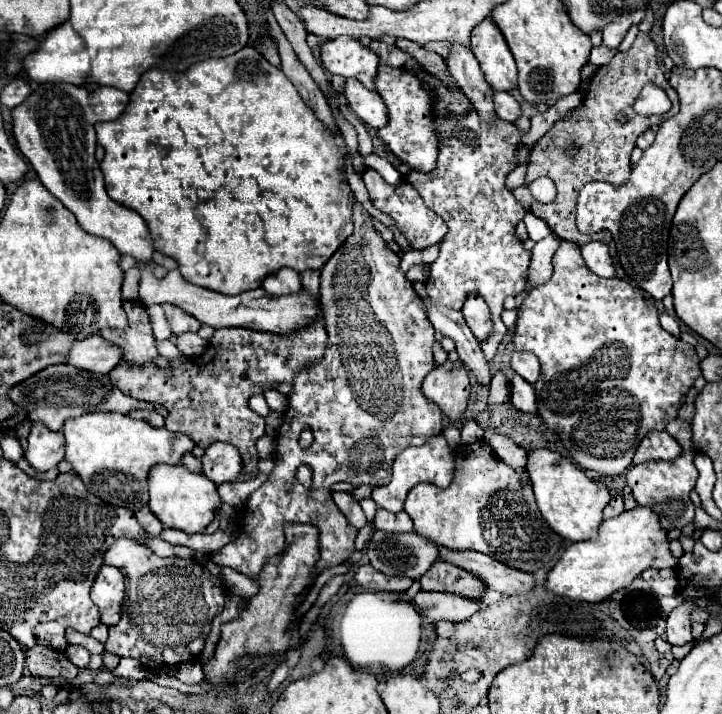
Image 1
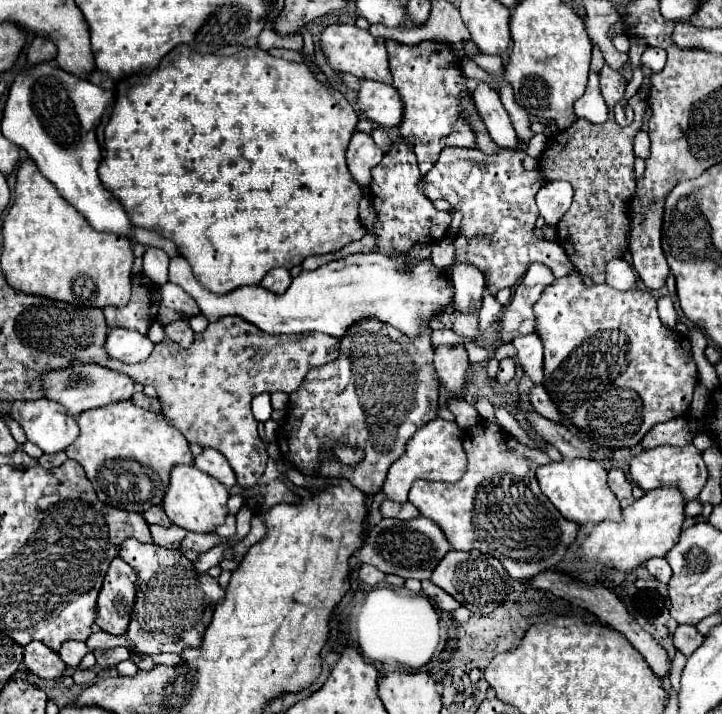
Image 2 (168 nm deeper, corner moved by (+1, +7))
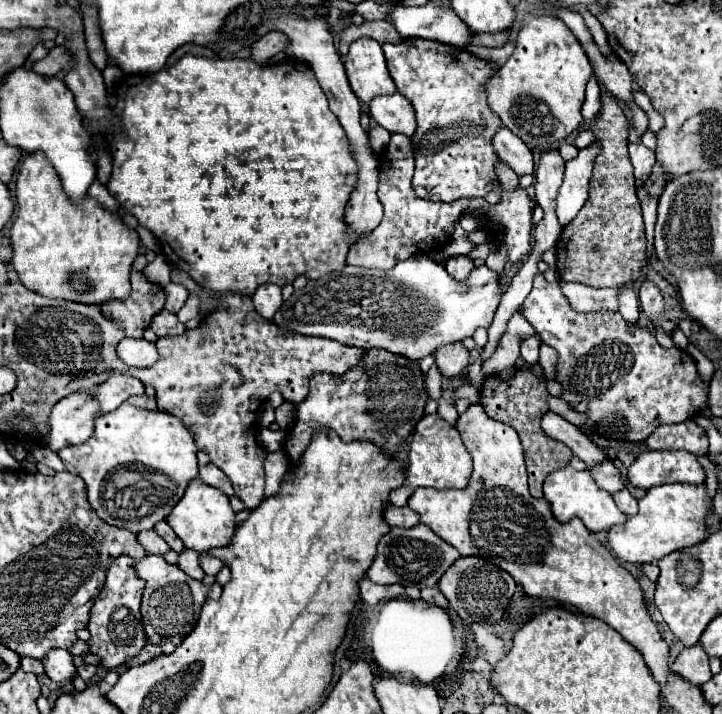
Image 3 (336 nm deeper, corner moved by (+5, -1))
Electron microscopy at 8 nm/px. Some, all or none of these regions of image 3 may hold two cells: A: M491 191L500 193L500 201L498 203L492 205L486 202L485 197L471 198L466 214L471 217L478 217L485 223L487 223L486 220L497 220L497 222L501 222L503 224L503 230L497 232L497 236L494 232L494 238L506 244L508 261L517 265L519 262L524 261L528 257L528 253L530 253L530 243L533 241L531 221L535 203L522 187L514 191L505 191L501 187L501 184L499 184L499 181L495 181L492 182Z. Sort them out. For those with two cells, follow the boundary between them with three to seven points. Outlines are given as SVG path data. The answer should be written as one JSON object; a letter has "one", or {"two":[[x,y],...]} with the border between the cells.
{"A":"one"}

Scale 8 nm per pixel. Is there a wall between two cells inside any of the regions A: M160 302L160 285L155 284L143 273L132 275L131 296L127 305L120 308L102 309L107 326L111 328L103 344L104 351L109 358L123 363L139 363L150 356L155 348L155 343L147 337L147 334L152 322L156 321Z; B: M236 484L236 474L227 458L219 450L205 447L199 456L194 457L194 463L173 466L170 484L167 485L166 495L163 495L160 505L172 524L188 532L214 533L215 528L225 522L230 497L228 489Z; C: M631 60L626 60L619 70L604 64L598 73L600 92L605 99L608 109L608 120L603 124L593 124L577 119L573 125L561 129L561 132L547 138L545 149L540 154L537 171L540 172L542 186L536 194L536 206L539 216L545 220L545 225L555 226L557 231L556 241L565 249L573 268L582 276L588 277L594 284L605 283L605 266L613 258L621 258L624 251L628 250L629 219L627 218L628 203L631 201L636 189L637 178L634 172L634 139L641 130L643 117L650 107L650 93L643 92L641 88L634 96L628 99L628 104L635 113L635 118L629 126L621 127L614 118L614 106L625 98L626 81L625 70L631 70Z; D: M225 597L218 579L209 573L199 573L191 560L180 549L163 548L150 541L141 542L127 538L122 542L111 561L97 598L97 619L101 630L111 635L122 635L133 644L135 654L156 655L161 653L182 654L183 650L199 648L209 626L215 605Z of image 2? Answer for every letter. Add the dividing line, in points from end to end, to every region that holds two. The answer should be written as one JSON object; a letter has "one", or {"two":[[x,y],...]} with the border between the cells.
{"A":{"two":[[111,328],[125,327],[134,329],[146,336]]},"B":{"two":[[193,464],[211,476],[228,488]]},"C":{"two":[[542,183],[557,179],[565,180],[573,190],[571,203],[555,226]]},"D":{"two":[[116,557],[120,557],[136,576],[132,609],[122,635]]}}

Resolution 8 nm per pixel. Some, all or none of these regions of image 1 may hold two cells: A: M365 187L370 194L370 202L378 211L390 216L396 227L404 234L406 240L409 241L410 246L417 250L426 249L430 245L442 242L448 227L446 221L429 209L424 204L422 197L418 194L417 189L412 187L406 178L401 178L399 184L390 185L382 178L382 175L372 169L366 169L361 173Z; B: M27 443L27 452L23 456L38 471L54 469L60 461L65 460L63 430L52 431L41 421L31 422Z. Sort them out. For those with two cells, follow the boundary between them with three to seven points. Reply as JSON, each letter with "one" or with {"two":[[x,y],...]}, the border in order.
{"A":"one","B":"one"}

